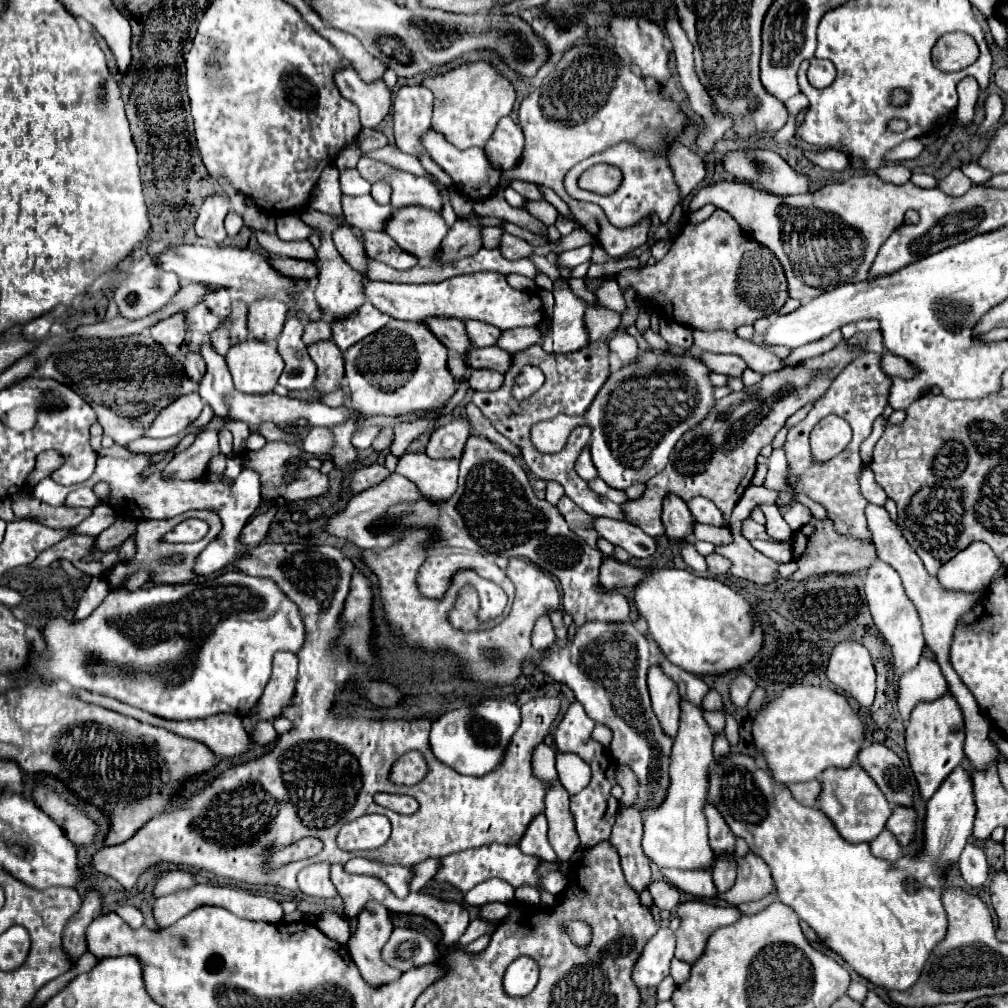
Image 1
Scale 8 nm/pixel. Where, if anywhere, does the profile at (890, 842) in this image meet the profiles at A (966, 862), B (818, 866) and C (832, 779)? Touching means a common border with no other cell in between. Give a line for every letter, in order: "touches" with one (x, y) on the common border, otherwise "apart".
A: apart
B: touches (881, 858)
C: touches (877, 836)

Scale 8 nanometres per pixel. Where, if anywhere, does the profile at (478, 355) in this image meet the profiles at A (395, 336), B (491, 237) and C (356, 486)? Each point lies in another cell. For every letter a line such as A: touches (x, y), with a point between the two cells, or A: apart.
A: apart
B: apart
C: apart

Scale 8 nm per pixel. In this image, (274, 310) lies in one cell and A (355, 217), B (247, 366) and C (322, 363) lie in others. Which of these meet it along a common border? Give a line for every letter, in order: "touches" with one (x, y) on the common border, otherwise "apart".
A: apart
B: touches (262, 340)
C: apart

